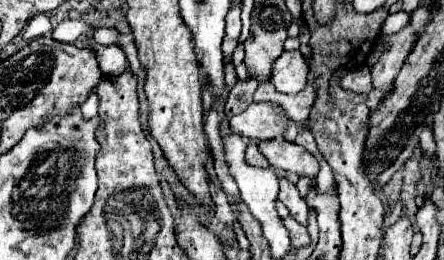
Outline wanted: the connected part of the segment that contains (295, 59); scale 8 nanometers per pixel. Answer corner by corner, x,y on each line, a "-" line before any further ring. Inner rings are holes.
283,51
271,69
271,83
279,93
295,95
307,85
309,67
301,51

